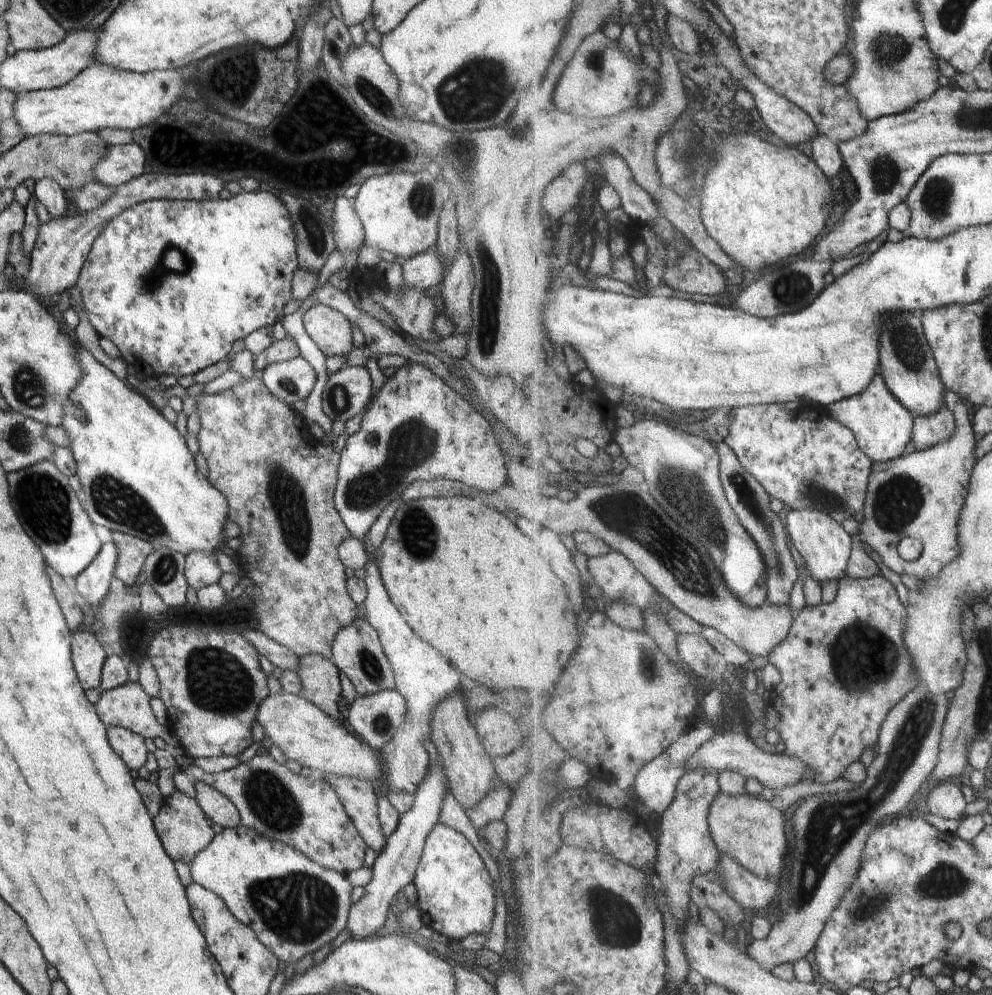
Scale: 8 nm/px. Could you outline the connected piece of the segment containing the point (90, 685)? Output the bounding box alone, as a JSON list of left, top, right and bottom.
[71,631,106,690]

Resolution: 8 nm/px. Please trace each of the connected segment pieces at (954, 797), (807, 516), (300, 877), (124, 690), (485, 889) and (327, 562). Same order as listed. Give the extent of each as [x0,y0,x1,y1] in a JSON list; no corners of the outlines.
[[926,781,968,820],[787,505,856,582],[189,825,354,966],[95,681,181,748],[413,824,500,941],[198,376,358,660]]

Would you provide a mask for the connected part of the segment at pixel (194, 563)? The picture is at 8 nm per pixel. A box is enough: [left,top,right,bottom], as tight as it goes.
[185,552,223,591]

